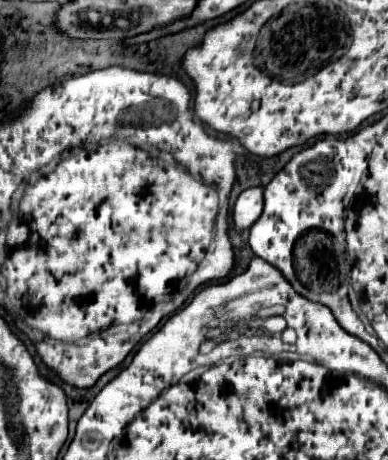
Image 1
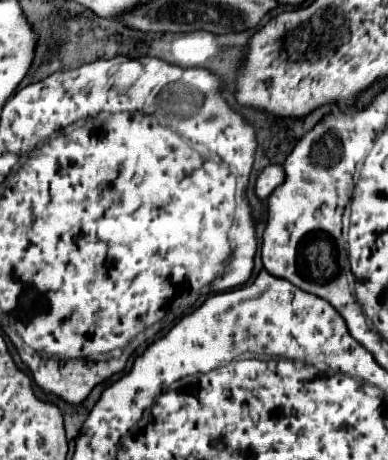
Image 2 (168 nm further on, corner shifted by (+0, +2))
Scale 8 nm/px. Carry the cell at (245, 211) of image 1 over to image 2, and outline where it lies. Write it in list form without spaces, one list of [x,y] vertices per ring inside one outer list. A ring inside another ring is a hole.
[[[270,165],[266,167],[260,177],[256,179],[256,185],[254,185],[254,193],[258,199],[266,199],[280,183],[284,181],[284,171],[280,165]]]

